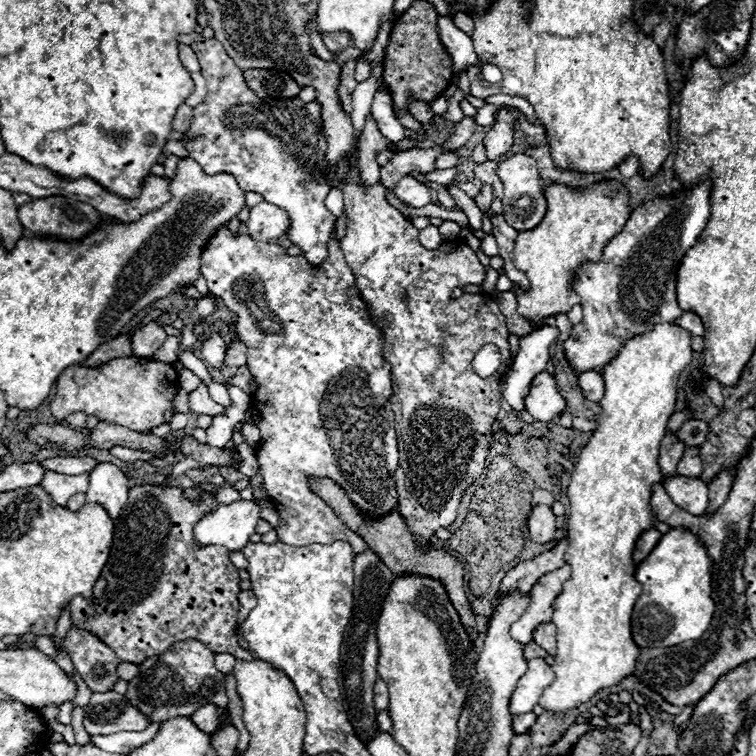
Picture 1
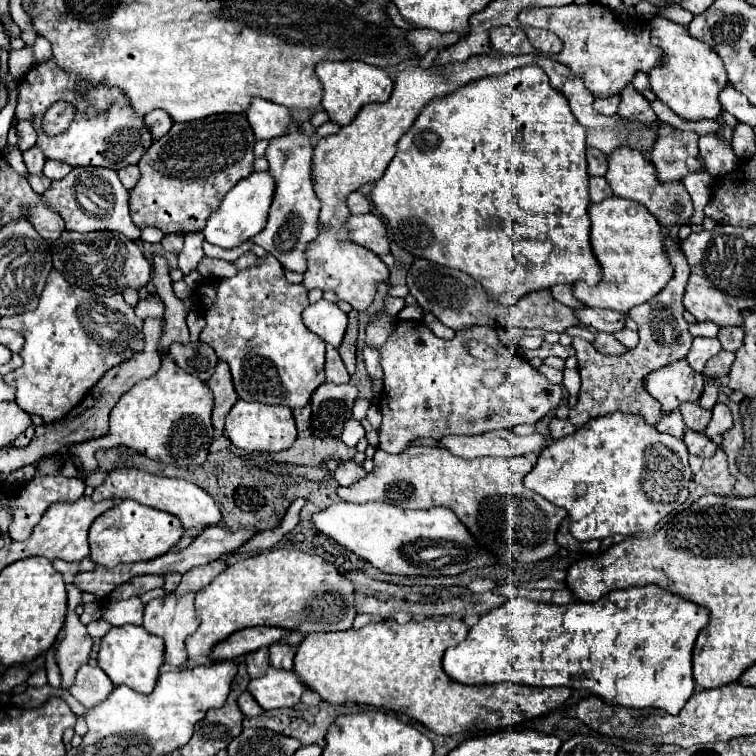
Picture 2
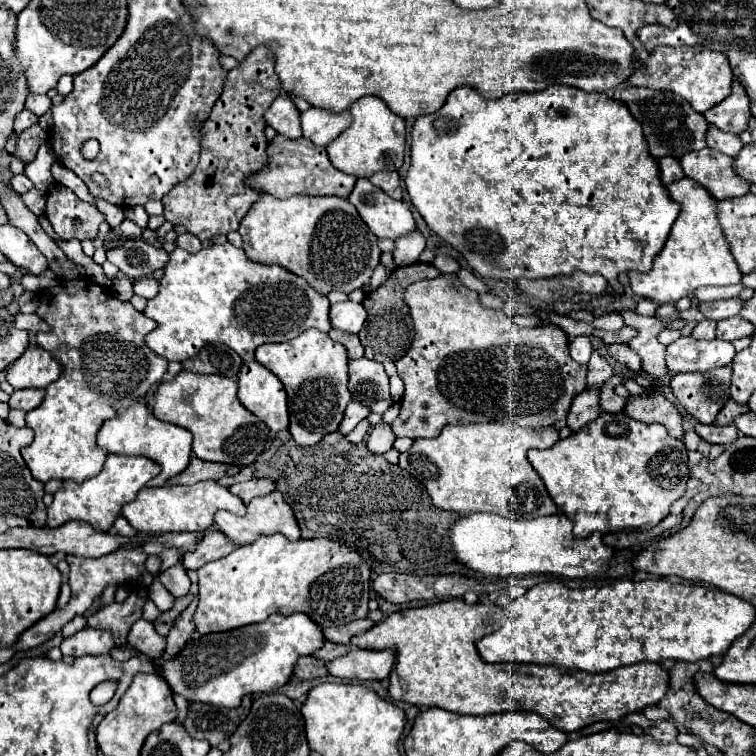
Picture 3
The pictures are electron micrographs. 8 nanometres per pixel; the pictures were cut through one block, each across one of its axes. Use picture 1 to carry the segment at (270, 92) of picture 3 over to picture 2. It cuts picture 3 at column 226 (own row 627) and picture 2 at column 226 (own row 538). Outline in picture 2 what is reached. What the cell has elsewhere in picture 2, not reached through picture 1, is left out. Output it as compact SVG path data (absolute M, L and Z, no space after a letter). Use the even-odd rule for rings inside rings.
M214 114L194 122L176 122L166 136L156 140L140 160L142 178L130 190L130 214L136 226L160 228L164 234L202 232L206 220L218 210L222 198L244 176L254 172L254 132L246 114Z

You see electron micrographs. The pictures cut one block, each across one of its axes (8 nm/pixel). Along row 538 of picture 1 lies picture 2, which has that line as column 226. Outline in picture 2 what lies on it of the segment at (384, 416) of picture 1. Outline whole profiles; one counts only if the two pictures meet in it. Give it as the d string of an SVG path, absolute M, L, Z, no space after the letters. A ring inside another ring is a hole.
M270 253L258 258L256 266L220 282L216 304L204 314L206 328L200 340L208 342L230 366L242 400L304 408L312 392L324 384L326 344L302 322L302 310L308 304L308 290L302 284L290 284L282 264Z

